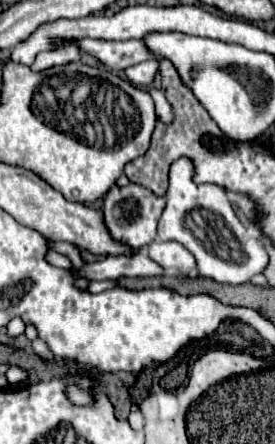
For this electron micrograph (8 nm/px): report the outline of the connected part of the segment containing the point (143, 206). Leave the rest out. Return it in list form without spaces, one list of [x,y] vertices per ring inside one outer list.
[[[130,183],[126,187],[112,187],[104,197],[104,219],[110,235],[134,249],[142,249],[150,241],[156,239],[156,223],[166,207],[164,197],[154,195],[150,189],[140,187],[136,183]]]

